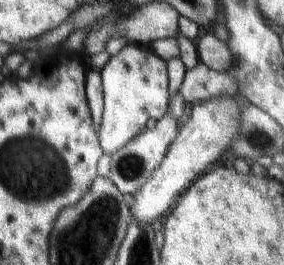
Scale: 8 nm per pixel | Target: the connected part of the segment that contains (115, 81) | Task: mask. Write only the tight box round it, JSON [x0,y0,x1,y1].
[97,44,170,155]

